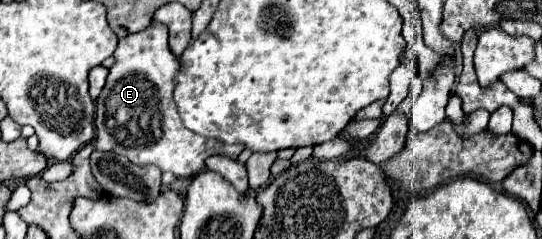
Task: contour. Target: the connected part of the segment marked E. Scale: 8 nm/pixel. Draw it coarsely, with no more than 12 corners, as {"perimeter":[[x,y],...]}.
{"perimeter":[[154,23],[120,39],[94,101],[96,149],[194,177],[212,143],[182,125],[178,59]]}

